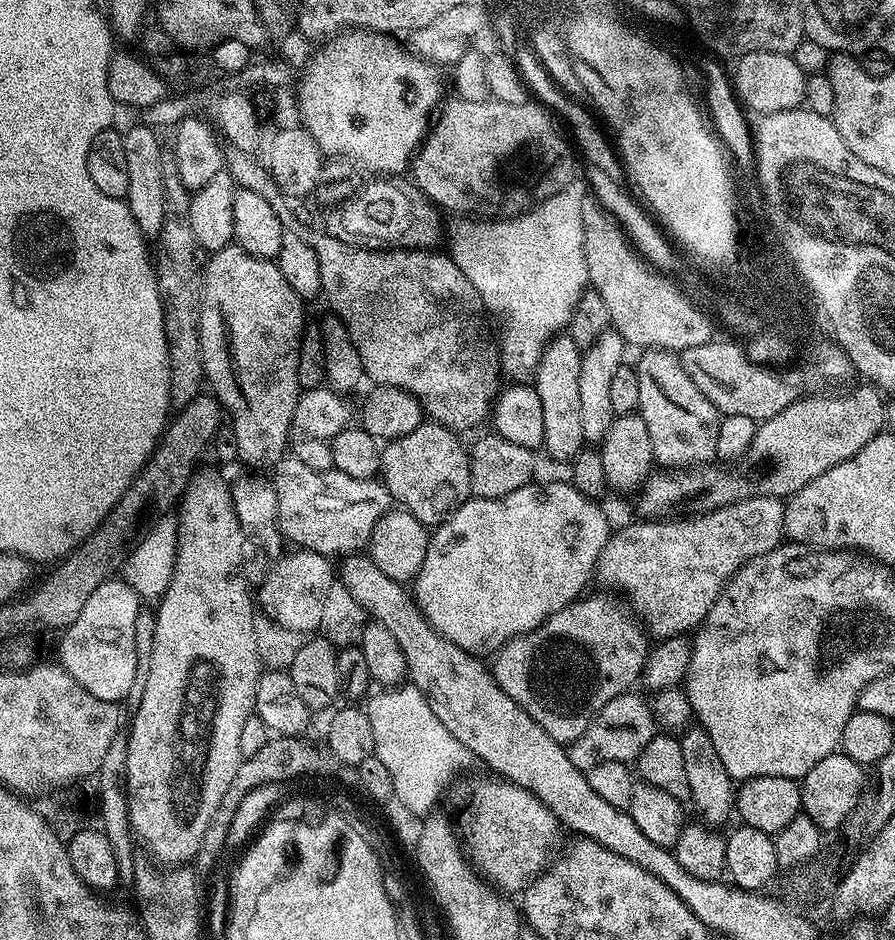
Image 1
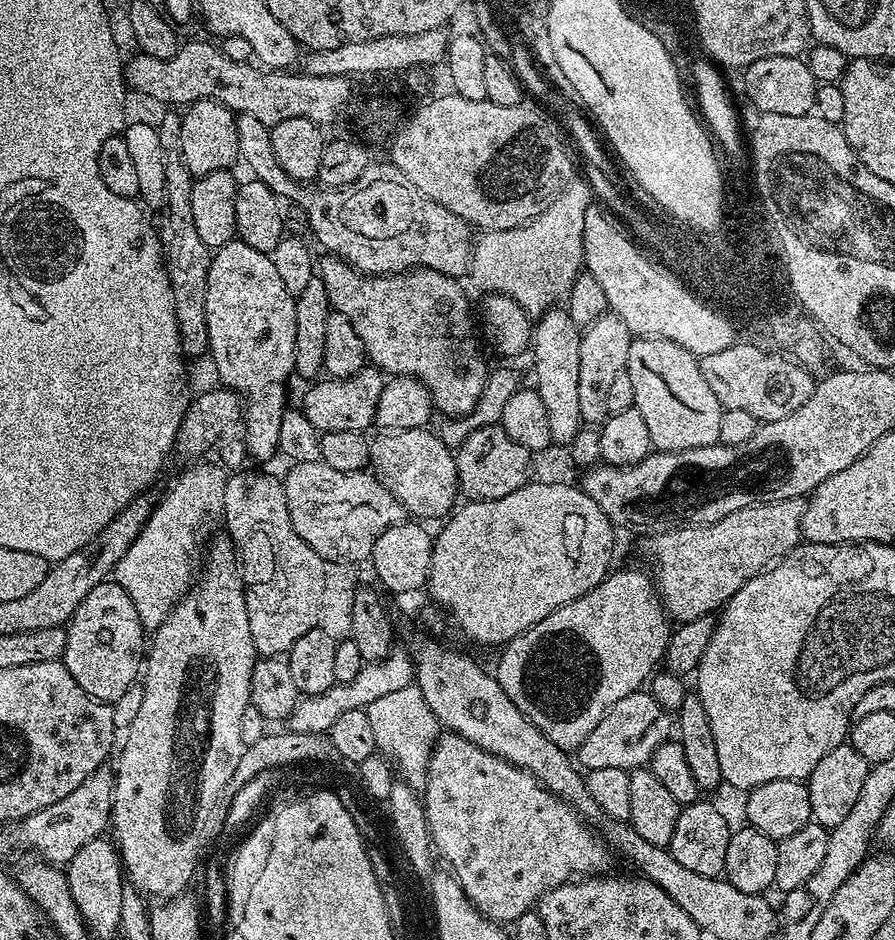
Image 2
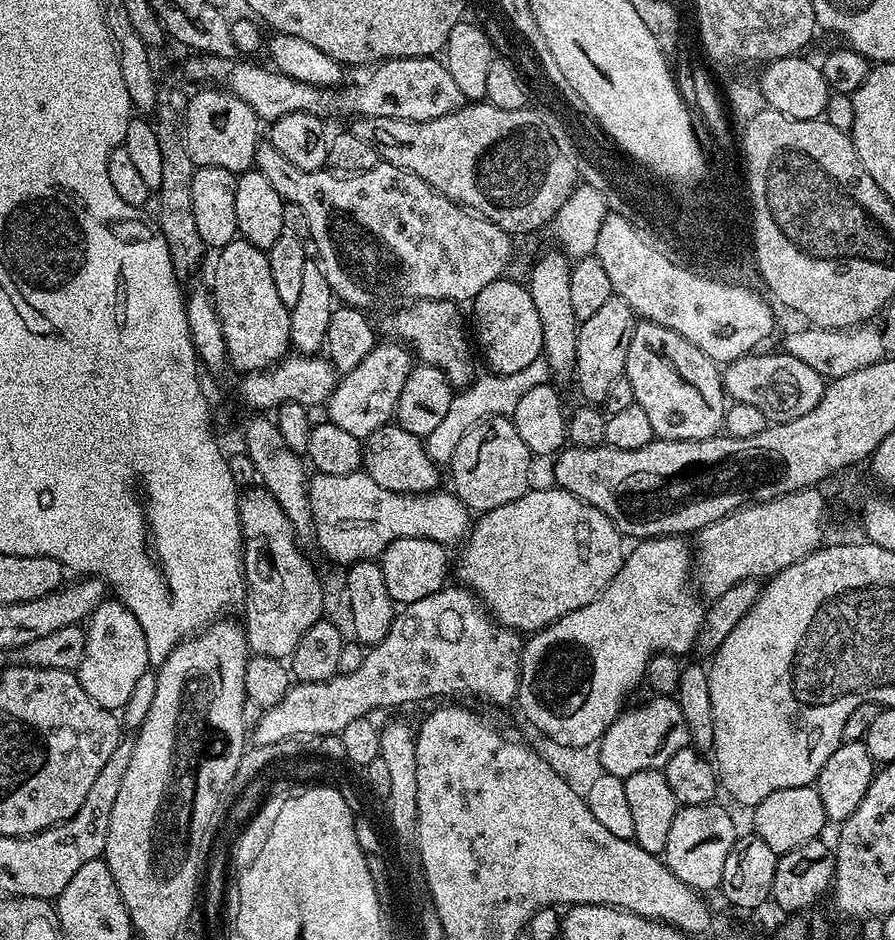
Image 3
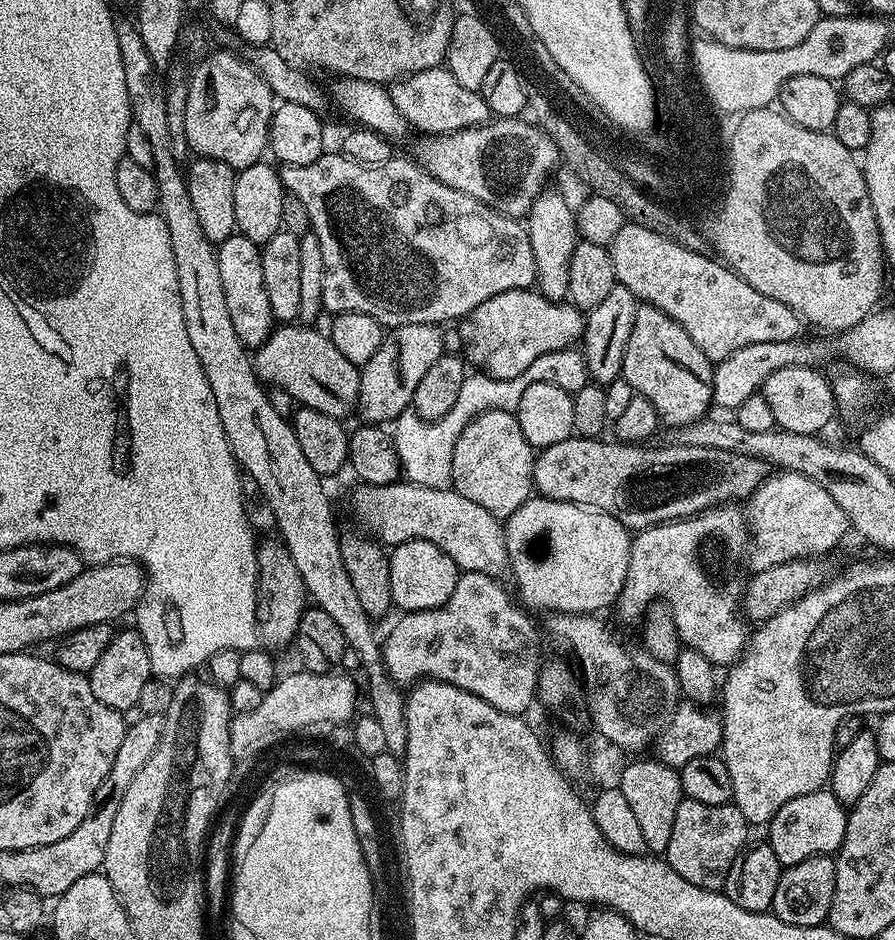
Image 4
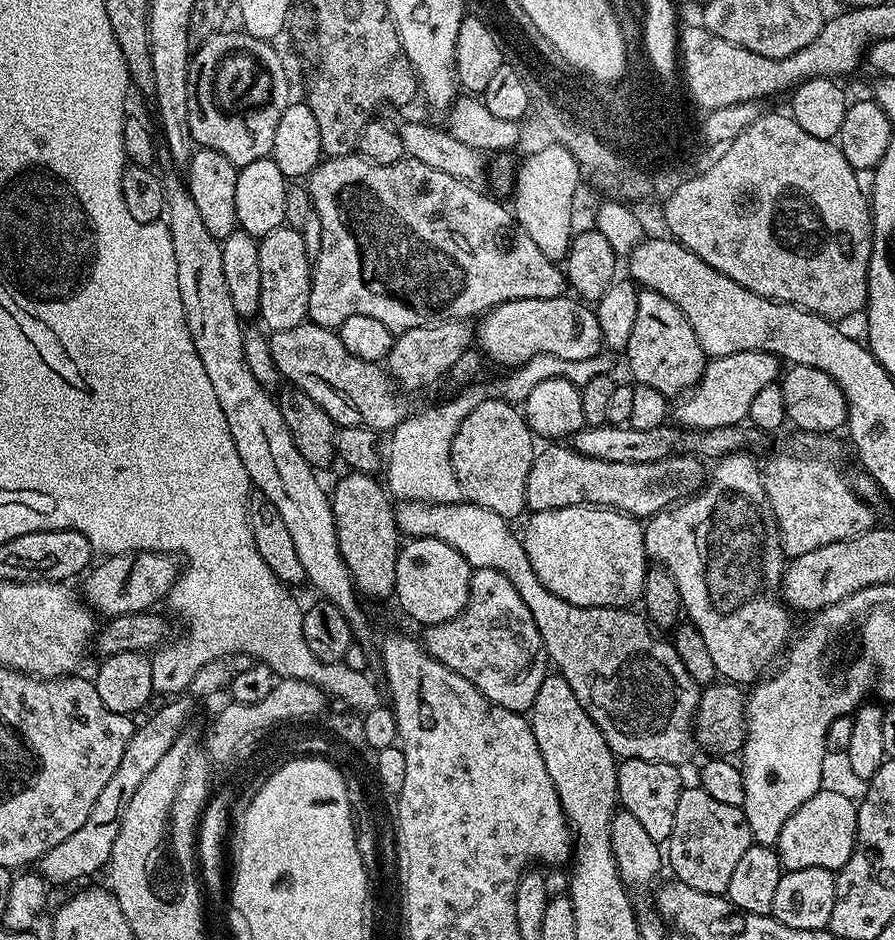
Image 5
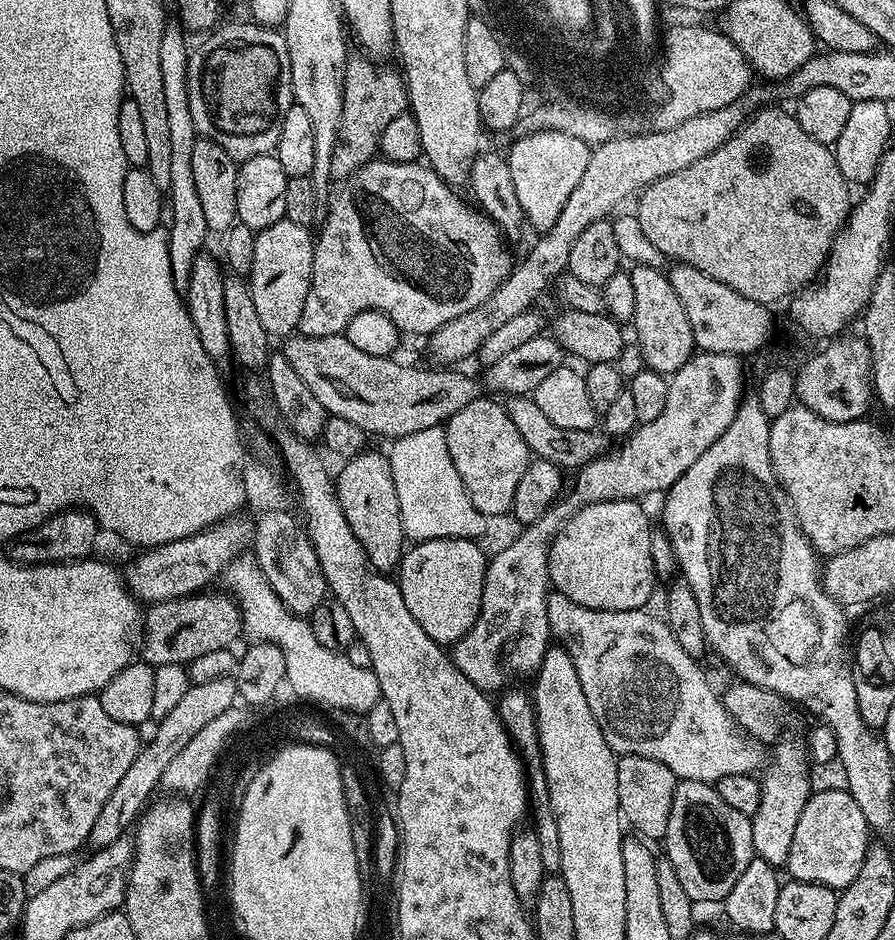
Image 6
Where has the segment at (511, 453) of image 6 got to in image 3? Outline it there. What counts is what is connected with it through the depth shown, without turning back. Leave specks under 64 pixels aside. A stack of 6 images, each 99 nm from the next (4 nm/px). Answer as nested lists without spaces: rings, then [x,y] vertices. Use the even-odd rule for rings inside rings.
[[[489,416],[478,422],[454,450],[450,461],[452,468],[451,491],[473,513],[483,514],[506,502],[514,502],[530,491],[528,479],[532,476],[532,452],[522,442],[514,422],[507,416]]]

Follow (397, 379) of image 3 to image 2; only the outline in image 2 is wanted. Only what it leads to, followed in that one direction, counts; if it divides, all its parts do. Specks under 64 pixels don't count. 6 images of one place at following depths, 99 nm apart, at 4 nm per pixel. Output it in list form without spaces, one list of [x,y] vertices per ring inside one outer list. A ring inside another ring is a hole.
[[[366,366],[361,372],[345,380],[317,379],[311,385],[313,388],[304,396],[302,411],[320,434],[338,430],[367,433],[367,428],[371,429],[376,423],[378,398],[382,398],[385,383],[385,373],[375,366]]]

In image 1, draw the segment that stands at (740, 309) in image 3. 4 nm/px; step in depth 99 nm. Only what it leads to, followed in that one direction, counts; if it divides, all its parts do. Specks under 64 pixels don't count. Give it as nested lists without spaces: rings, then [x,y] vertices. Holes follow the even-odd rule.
[[[585,194],[582,198],[582,242],[591,291],[597,292],[602,302],[606,302],[606,310],[610,310],[610,325],[622,337],[625,345],[637,344],[640,350],[663,350],[679,354],[713,339],[707,318],[692,305],[695,303],[689,297],[673,292],[663,280],[648,276],[619,222],[592,194]]]

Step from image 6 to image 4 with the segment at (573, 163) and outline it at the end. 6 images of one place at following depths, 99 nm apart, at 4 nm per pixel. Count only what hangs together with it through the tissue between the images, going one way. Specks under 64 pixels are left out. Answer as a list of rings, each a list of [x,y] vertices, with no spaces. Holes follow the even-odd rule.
[[[553,190],[544,191],[534,202],[526,217],[526,227],[530,238],[530,250],[534,250],[536,283],[541,296],[548,300],[564,302],[568,300],[570,282],[570,258],[578,243],[578,216],[568,209],[564,196]]]

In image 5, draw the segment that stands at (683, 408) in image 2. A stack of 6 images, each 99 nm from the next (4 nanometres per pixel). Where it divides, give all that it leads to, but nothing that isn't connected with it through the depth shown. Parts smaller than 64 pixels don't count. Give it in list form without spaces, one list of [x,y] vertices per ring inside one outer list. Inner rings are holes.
[[[649,288],[638,291],[638,310],[634,314],[634,330],[630,330],[630,342],[626,349],[627,356],[628,368],[632,371],[633,376],[631,379],[636,384],[650,386],[669,398],[683,397],[685,393],[695,388],[696,383],[702,378],[706,363],[702,346],[694,334],[694,326],[690,326],[686,314],[682,314],[682,310],[678,306],[674,306],[674,302],[670,302],[670,298],[662,298],[662,294]]]

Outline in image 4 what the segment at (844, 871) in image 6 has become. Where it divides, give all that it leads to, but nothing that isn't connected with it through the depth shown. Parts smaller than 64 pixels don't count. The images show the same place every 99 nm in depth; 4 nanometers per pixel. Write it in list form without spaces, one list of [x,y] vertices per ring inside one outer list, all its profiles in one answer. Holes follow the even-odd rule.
[[[830,790],[802,794],[802,798],[790,798],[790,802],[786,802],[786,806],[782,806],[774,814],[774,818],[768,821],[766,825],[766,831],[768,831],[766,842],[774,850],[774,854],[781,866],[797,864],[811,856],[832,856],[839,852],[842,846],[847,821],[848,812],[845,805],[841,804],[840,799]]]

